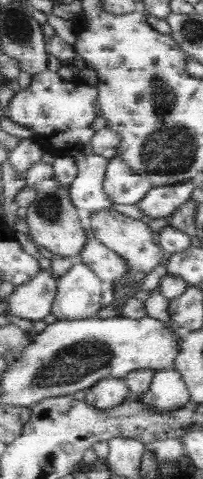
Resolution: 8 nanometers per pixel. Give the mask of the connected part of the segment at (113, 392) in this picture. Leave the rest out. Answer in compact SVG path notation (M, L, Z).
M106 378L91 387L84 399L86 404L100 411L109 411L119 407L127 398L133 396L125 379Z

